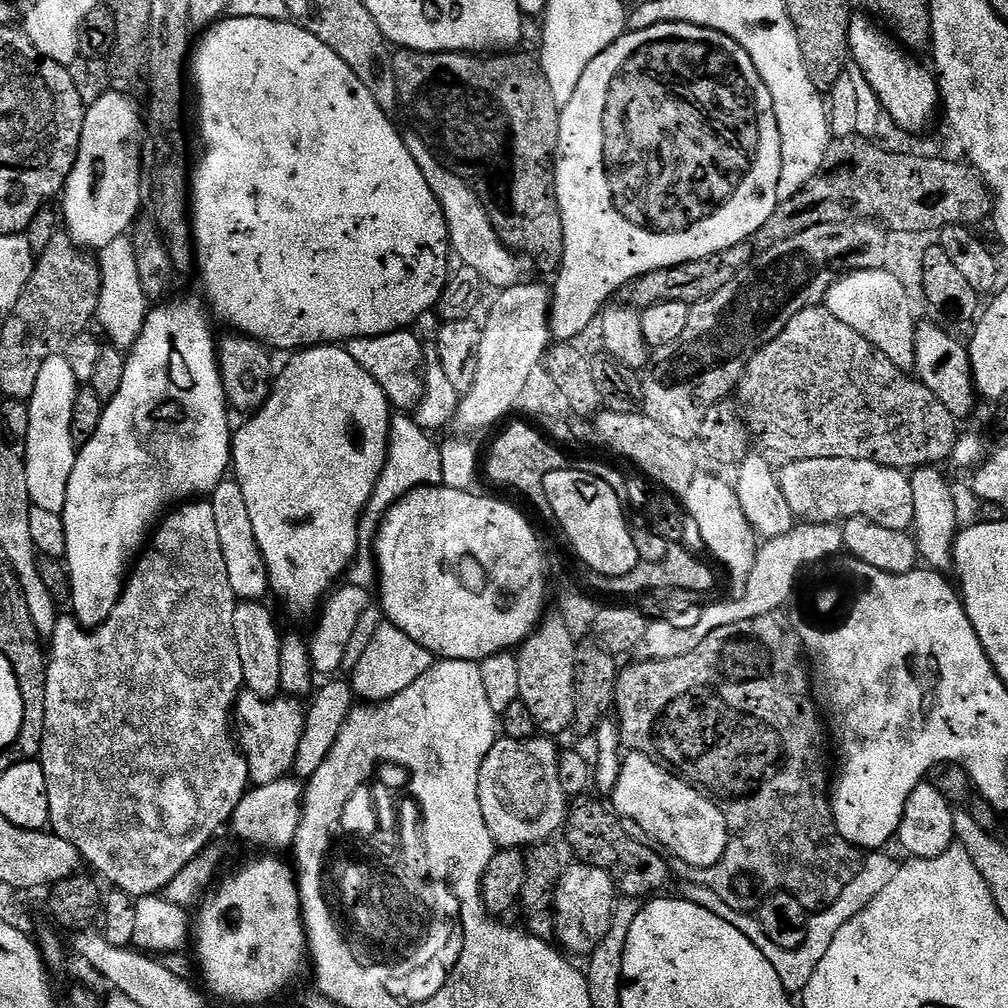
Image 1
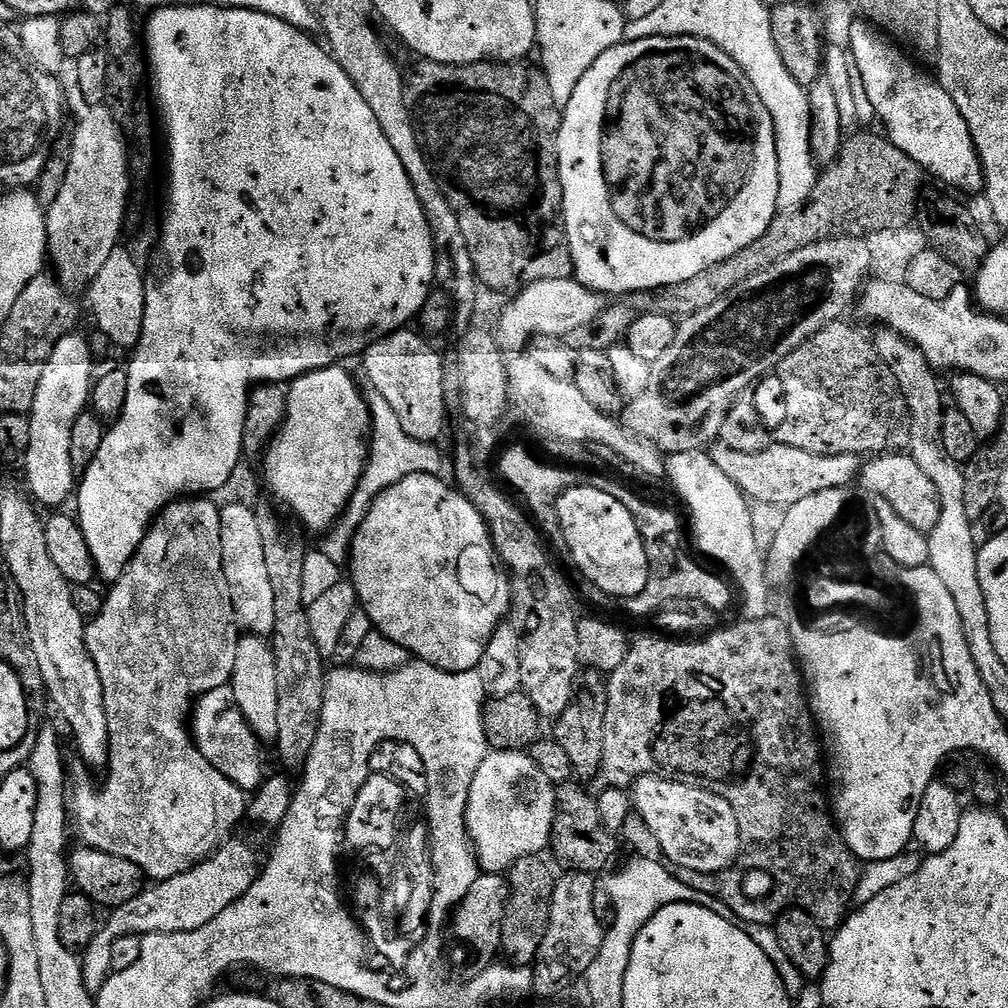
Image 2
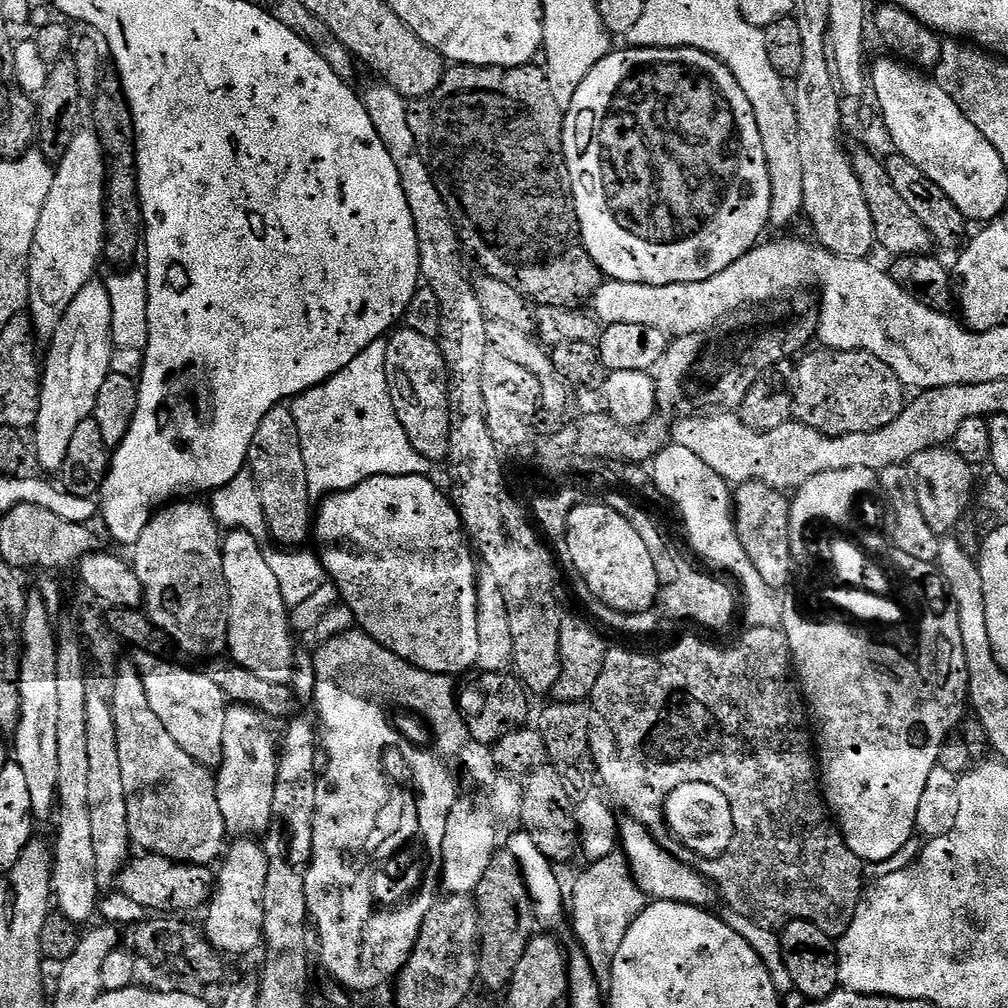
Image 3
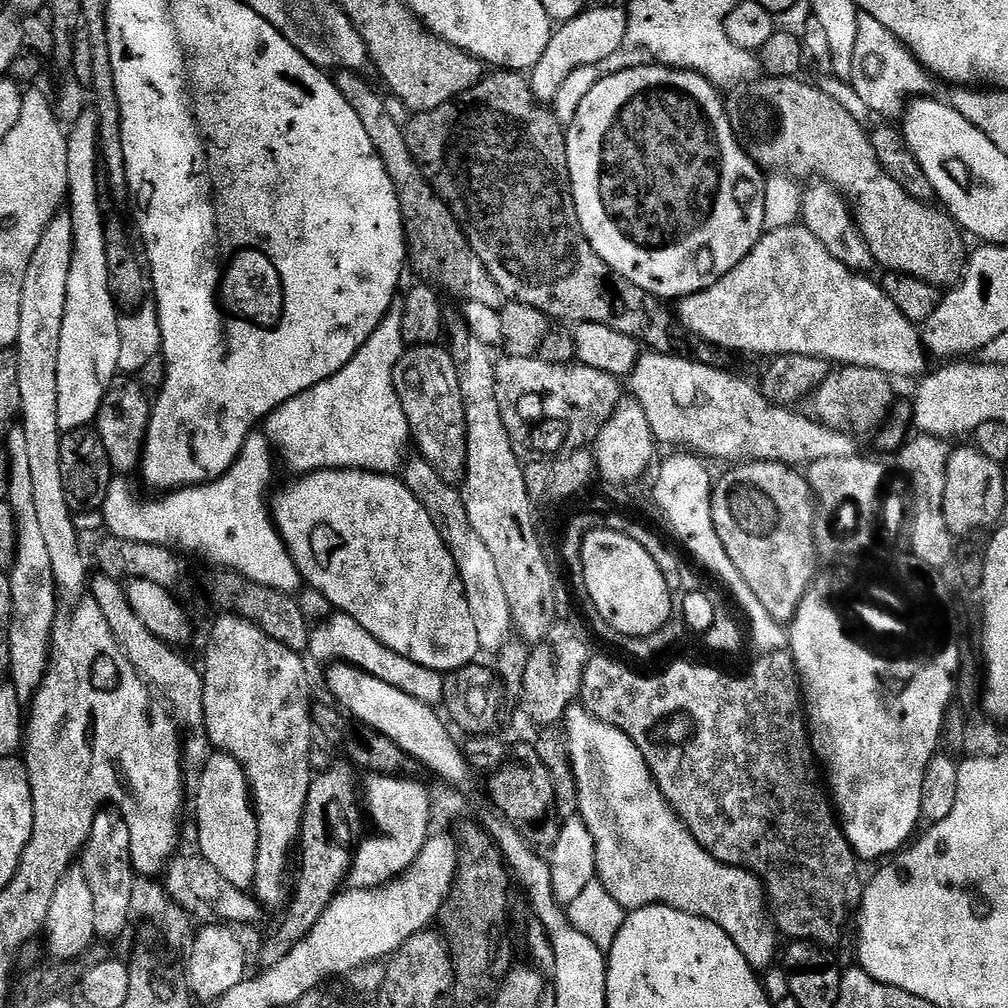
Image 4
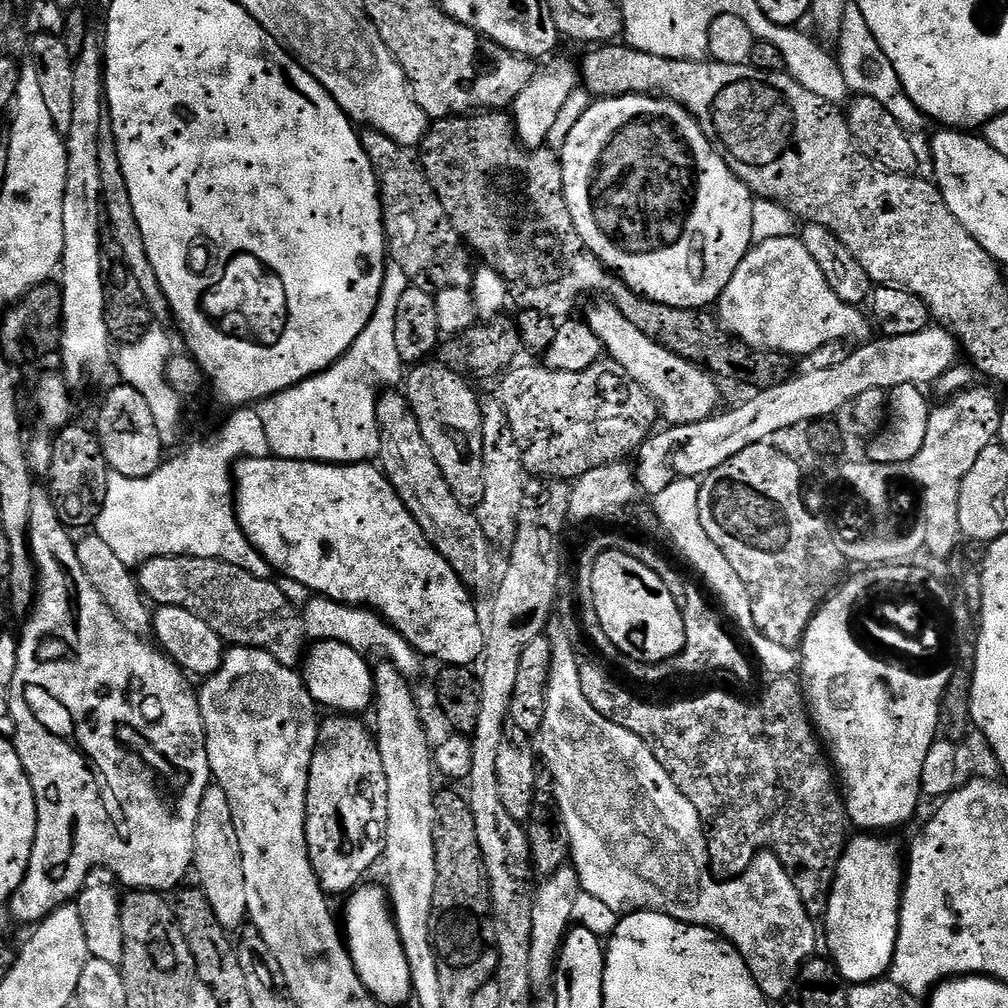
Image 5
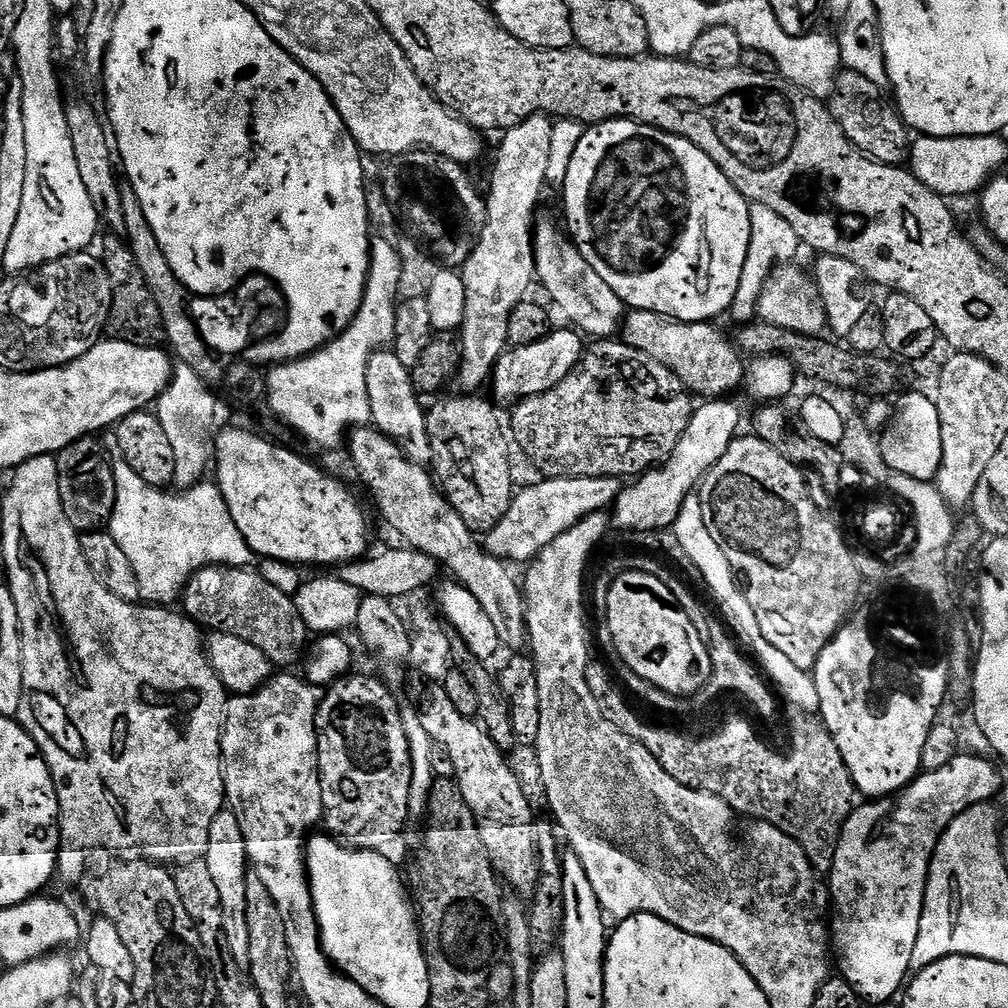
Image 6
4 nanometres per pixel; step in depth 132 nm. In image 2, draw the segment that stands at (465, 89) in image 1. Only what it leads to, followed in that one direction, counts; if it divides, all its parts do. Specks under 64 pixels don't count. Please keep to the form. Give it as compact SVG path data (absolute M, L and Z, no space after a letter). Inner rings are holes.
M421 59L419 63L406 76L406 106L412 111L414 130L428 165L442 186L442 194L446 194L446 202L450 202L450 210L458 214L477 281L496 292L512 294L534 282L569 279L572 255L564 233L564 199L556 153L562 109L550 94L543 67L529 62L439 64Z

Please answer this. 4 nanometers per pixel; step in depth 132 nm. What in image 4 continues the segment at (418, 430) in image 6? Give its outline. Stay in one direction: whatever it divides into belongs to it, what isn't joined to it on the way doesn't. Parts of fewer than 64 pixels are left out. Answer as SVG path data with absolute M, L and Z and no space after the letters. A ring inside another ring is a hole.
M422 458L409 459L402 468L404 485L426 506L426 514L430 514L430 522L438 534L442 534L442 542L446 542L446 550L454 558L458 566L458 574L462 578L462 586L466 590L466 602L470 602L470 614L474 617L474 627L478 630L478 642L481 653L498 654L509 640L513 639L512 615L510 614L510 602L506 602L506 589L502 586L498 575L498 569L494 566L494 557L478 538L474 526L470 526L470 514L466 514L463 495L453 485L447 484Z

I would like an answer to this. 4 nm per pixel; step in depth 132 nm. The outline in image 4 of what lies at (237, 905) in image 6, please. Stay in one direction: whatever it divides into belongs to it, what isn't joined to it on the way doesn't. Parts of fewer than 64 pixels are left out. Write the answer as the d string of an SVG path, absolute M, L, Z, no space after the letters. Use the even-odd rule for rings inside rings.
M213 751L212 757L204 764L204 773L200 776L200 785L196 788L196 840L200 843L199 855L203 856L226 882L234 882L234 886L248 890L255 885L256 867L258 866L258 826L259 816L252 802L252 790L244 768L227 752Z

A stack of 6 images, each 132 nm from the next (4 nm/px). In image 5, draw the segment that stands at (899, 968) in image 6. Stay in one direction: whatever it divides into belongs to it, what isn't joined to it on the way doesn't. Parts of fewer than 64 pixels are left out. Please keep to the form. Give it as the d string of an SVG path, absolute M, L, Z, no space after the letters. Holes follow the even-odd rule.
M860 834L860 837L849 839L848 847L845 848L842 858L840 859L840 866L836 871L836 880L832 883L832 897L829 900L828 911L823 917L822 924L828 927L828 952L833 964L840 972L840 977L844 979L849 985L855 986L857 984L873 984L875 980L885 979L892 971L892 963L895 960L896 943L900 938L900 912L901 901L904 898L904 889L906 887L906 864L903 860L900 861L900 852L888 840L883 840L885 837L880 834Z

